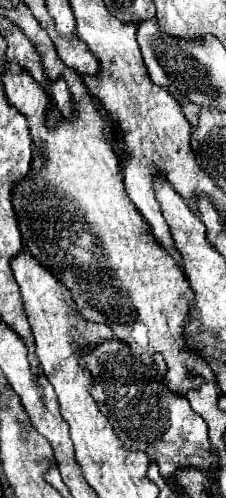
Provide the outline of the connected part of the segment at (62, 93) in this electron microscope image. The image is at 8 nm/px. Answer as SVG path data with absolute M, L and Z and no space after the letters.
M65 81L49 83L49 89L51 89L51 93L53 93L53 99L55 99L59 111L61 111L67 119L71 119L71 115L73 115L73 111L71 111L71 93L69 93Z

